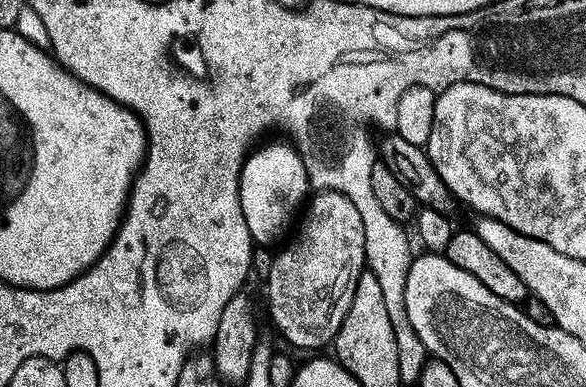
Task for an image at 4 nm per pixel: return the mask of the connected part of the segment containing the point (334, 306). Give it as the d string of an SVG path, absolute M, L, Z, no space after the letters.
M318 191L308 203L304 208L305 220L297 236L274 257L269 267L269 315L278 333L291 346L309 351L305 353L313 353L316 347L328 348L339 333L339 325L343 325L347 309L351 309L351 297L355 297L357 279L366 270L367 264L363 217L359 217L359 209L351 205L348 197L342 191Z

